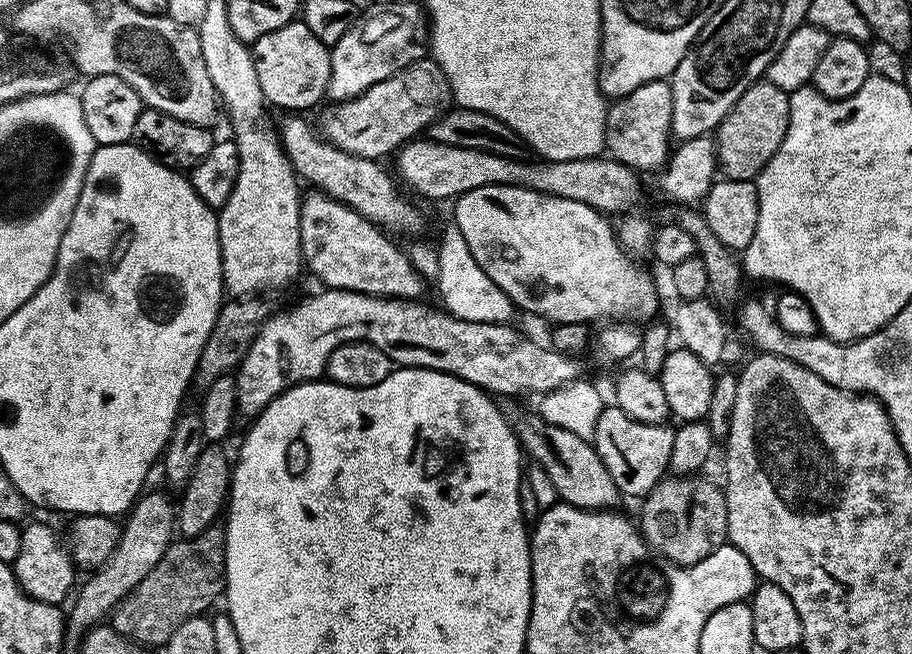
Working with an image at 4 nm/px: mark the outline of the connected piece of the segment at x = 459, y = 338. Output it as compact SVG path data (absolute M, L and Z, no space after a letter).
M337 288L319 291L305 300L298 301L293 308L288 308L285 312L277 311L269 316L258 330L250 350L246 350L246 358L242 358L240 367L234 373L236 407L241 417L254 418L287 388L321 379L328 371L330 354L334 354L338 346L353 344L359 340L364 344L378 346L378 350L382 350L382 354L386 354L386 358L390 358L393 365L449 372L451 376L462 378L496 398L520 396L523 392L553 392L581 379L582 376L580 364L576 361L579 359L575 355L558 352L551 346L543 348L542 345L527 340L522 333L515 332L511 323L466 322L462 318L452 316L447 310L431 308L420 300L397 300Z

